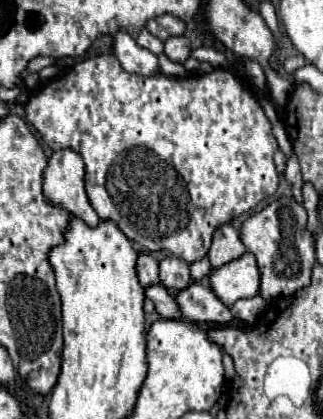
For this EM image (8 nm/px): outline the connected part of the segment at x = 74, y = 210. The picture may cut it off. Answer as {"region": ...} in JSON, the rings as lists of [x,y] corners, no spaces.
{"region":[[[57,150],[47,162],[43,174],[43,192],[49,204],[57,204],[65,208],[69,216],[81,216],[85,224],[91,228],[101,220],[97,212],[91,208],[89,198],[85,194],[85,164],[75,150]]]}

